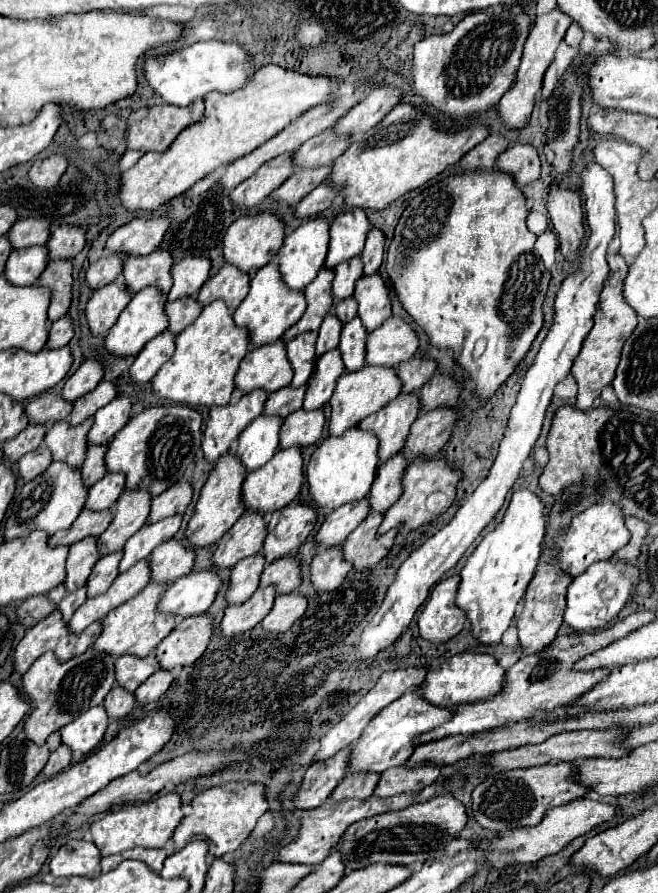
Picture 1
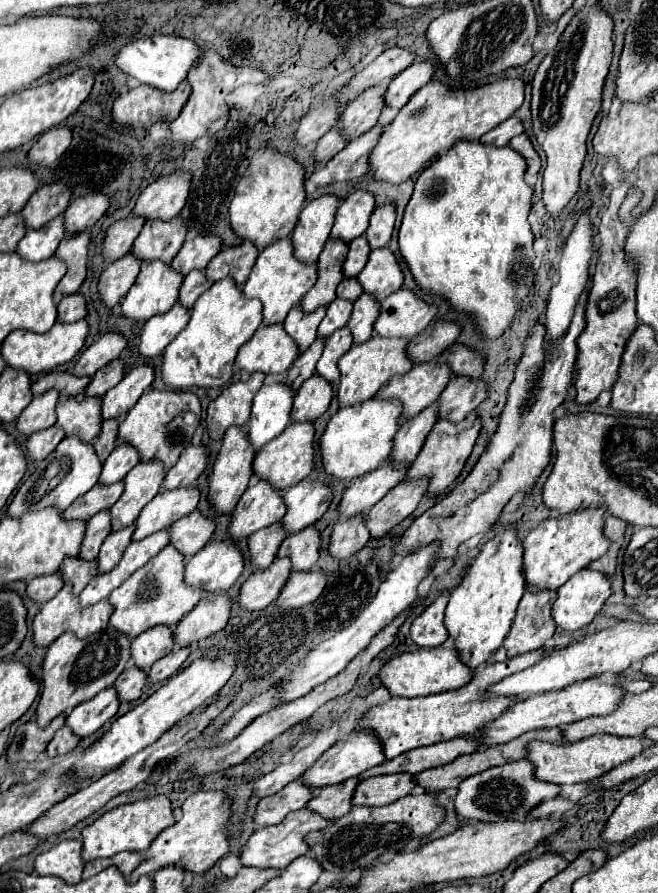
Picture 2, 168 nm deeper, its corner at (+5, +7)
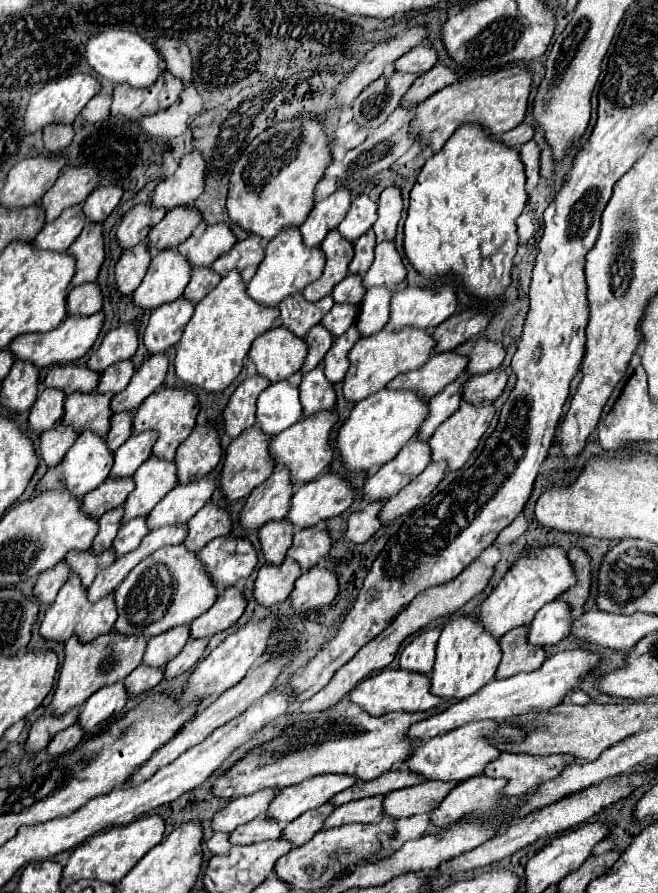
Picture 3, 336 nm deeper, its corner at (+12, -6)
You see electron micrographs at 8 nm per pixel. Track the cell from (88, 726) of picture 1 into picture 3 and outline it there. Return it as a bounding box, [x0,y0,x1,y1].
[79,683,127,735]

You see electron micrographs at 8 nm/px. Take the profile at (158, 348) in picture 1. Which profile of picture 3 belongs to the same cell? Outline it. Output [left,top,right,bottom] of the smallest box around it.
[143,297,195,355]

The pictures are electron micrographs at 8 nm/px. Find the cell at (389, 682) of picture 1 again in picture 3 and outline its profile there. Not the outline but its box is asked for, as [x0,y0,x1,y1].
[213,791,279,833]

